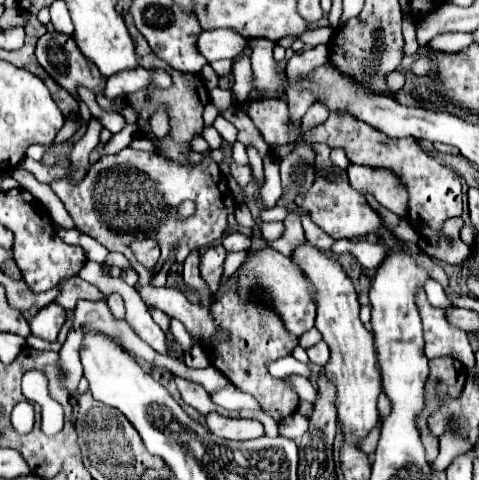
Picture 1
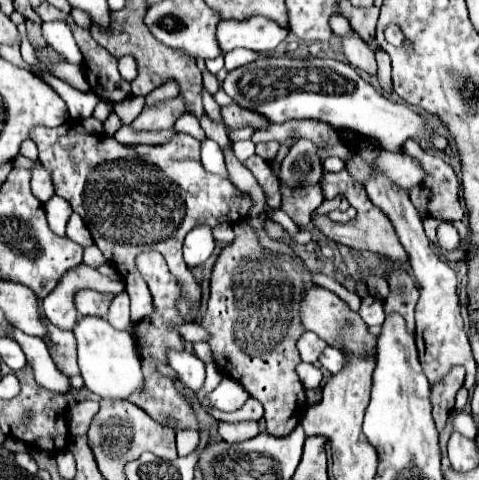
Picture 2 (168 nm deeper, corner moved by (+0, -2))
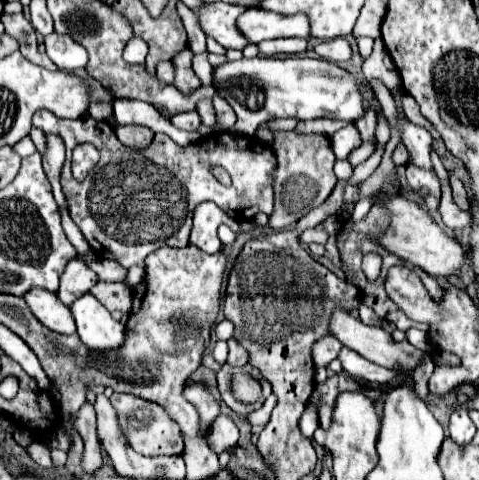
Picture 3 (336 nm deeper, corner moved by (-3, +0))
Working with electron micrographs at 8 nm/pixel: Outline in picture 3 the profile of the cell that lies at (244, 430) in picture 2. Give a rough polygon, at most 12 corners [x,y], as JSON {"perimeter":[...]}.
{"perimeter":[[229,415],[209,429],[209,447],[219,455],[233,449],[239,429]]}

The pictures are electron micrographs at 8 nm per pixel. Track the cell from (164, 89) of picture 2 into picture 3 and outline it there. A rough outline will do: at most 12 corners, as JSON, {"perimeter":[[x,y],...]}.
{"perimeter":[[189,47],[177,53],[175,83],[185,95],[201,87],[201,79],[191,67]]}

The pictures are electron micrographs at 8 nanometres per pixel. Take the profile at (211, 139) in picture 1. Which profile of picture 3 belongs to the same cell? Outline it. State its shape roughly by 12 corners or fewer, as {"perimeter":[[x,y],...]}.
{"perimeter":[[197,111],[177,113],[171,123],[183,131],[197,131]]}

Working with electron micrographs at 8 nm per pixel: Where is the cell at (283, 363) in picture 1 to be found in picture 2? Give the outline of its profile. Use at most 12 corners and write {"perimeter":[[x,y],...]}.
{"perimeter":[[310,363],[296,367],[306,389],[320,387],[322,373]]}

